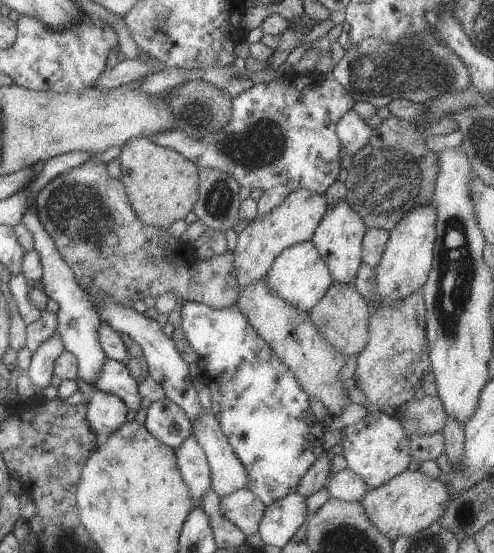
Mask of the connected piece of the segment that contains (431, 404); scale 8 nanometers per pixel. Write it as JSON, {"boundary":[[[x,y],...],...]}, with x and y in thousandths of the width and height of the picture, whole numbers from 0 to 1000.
{"boundary":[[[860,714],[850,723],[834,720],[810,736],[812,747],[802,754],[814,763],[826,790],[838,781],[893,781],[907,754],[885,714]]]}

